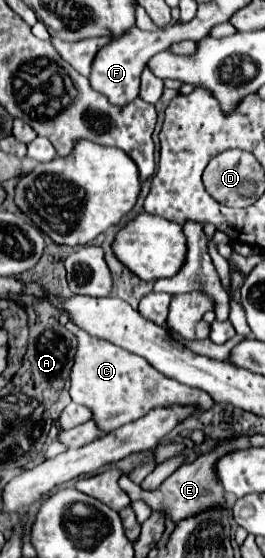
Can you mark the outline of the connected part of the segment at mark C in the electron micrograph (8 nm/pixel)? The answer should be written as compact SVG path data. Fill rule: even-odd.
M72 321L66 323L66 329L70 329L78 337L74 369L70 375L70 397L74 403L82 403L88 409L92 409L94 413L92 419L102 427L104 433L110 433L116 427L140 419L154 407L168 407L174 403L182 403L206 411L214 405L212 397L206 391L186 387L184 383L176 383L174 379L150 367L146 359L130 355L128 351L122 351L120 347L114 347L104 339L88 335L86 331L78 329L78 325L74 325Z

